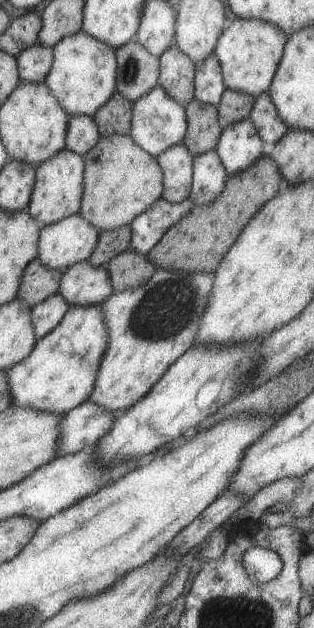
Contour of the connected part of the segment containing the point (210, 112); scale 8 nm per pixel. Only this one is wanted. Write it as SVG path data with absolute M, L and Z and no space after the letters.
M193 98L185 108L188 122L184 136L185 146L194 157L215 149L222 133L218 121L218 107Z

